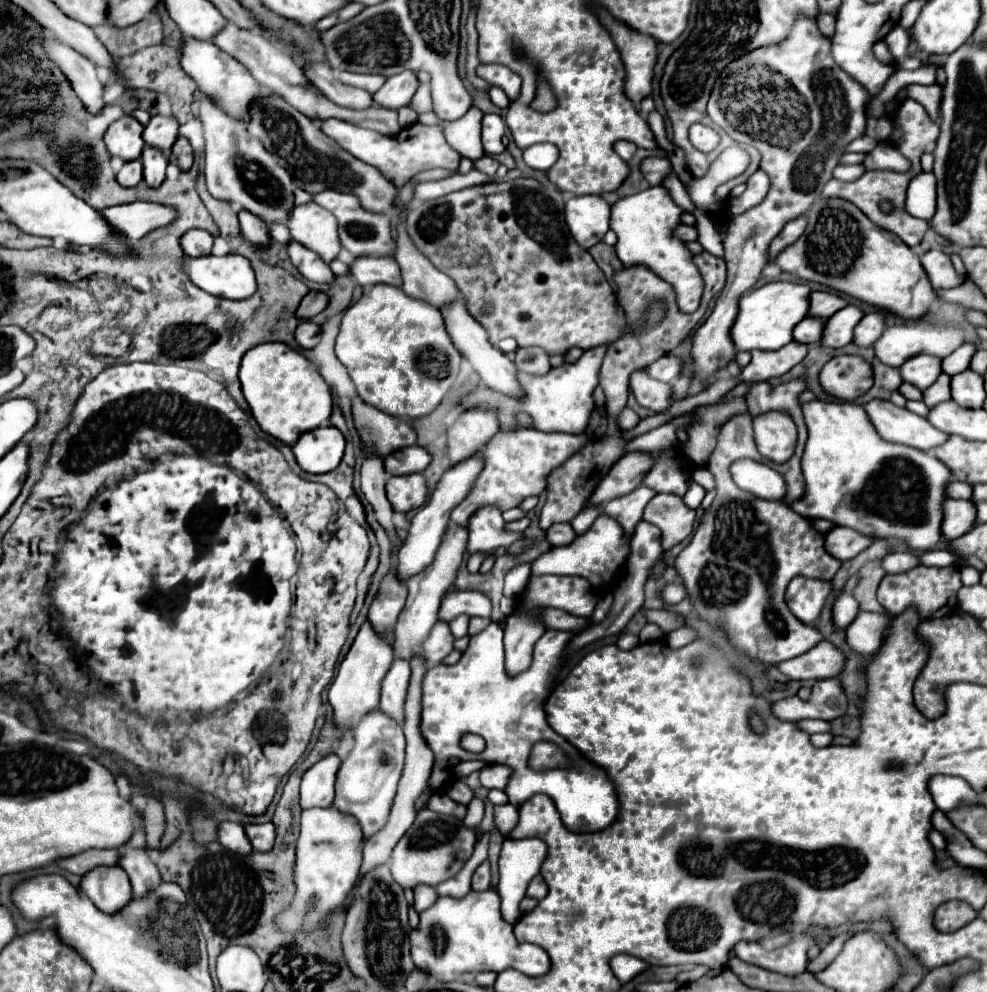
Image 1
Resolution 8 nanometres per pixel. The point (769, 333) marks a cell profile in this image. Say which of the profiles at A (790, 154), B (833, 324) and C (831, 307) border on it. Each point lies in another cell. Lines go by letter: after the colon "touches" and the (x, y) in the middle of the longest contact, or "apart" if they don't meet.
A: touches (734, 318)
B: apart
C: touches (809, 302)

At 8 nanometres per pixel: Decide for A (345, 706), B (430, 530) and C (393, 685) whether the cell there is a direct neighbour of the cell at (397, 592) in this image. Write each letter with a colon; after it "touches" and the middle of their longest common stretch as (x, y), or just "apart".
A: touches (374, 628)
B: touches (398, 576)
C: apart

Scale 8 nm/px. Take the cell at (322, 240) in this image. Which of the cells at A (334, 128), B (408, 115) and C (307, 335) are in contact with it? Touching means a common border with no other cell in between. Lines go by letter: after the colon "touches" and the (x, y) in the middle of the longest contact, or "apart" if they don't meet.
A: apart
B: apart
C: apart

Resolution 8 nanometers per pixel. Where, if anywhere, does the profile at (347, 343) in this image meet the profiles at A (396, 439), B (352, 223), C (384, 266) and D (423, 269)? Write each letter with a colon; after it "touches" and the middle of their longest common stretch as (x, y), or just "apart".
A: touches (382, 410)
B: apart
C: touches (384, 283)
D: touches (420, 299)

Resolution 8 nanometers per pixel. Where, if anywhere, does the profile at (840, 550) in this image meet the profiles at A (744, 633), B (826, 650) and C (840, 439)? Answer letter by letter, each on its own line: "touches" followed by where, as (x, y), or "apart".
A: touches (828, 552)
B: apart
C: touches (855, 530)

